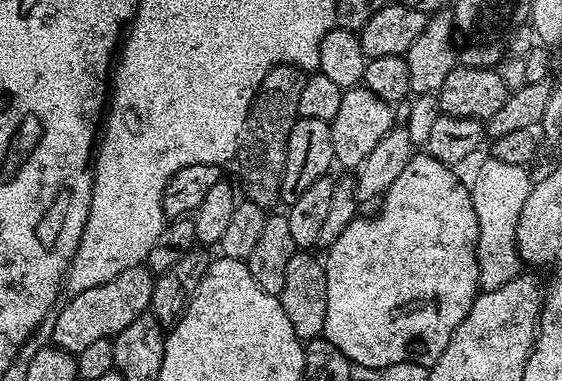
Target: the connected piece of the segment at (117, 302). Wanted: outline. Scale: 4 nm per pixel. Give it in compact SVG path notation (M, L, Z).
M145 265L133 266L104 284L96 284L96 288L88 288L73 295L69 299L70 303L53 315L53 345L77 356L96 340L113 339L115 334L128 328L128 324L132 324L140 315L150 310L154 280L155 275Z

